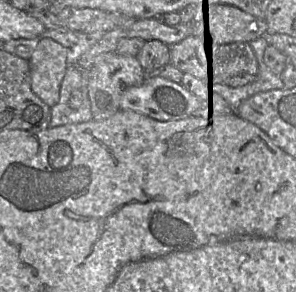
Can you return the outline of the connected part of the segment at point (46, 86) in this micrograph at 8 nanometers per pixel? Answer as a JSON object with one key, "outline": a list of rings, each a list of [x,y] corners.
{"outline":[[[51,38],[42,39],[31,59],[33,92],[48,106],[59,102],[61,84],[67,72],[67,50]]]}

